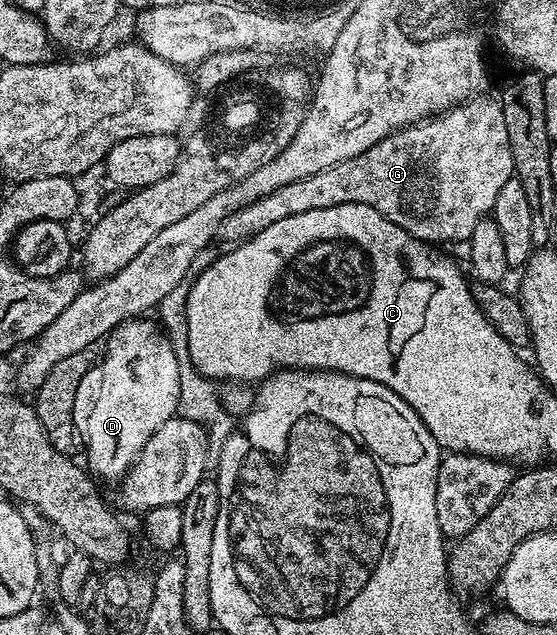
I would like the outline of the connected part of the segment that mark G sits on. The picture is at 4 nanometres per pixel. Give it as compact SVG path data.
M483 99L469 100L450 112L386 136L369 150L357 154L357 158L341 162L343 168L329 166L329 170L321 170L323 176L319 175L319 180L311 178L311 184L298 180L273 190L273 194L263 197L267 205L261 208L262 223L272 224L293 214L305 214L305 210L367 200L365 206L373 206L373 210L389 218L389 222L393 222L399 231L408 232L418 240L426 240L432 246L442 245L442 240L469 240L478 220L494 209L497 194L501 194L501 186L505 186L505 182L515 176L513 154L509 150L509 134L505 131L503 105Z

